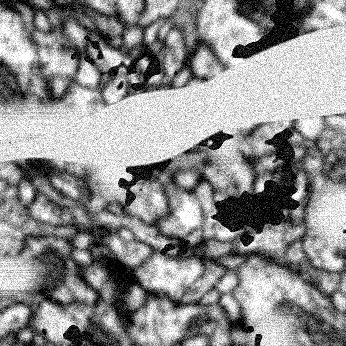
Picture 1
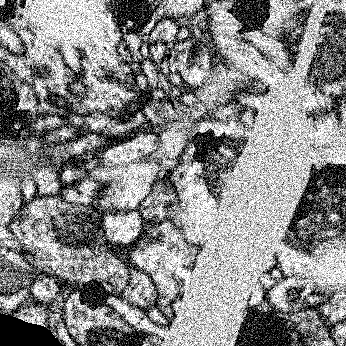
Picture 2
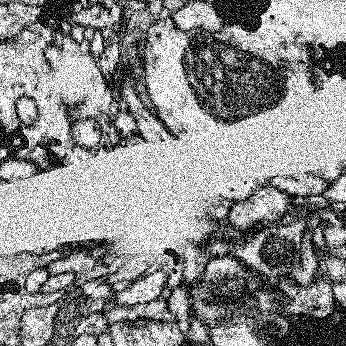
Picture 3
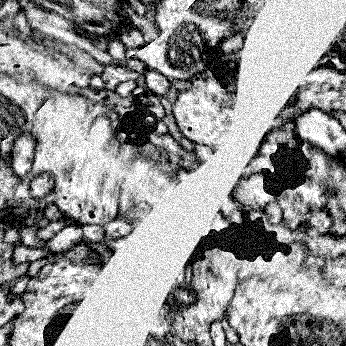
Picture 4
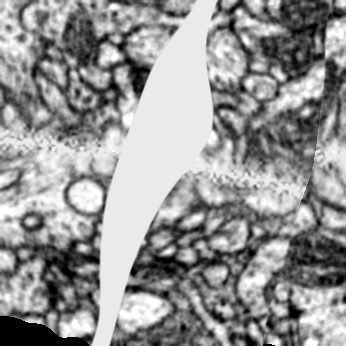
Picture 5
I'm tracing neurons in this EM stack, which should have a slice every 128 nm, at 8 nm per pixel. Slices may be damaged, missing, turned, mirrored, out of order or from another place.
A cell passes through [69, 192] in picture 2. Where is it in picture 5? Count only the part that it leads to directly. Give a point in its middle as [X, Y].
[94, 75]

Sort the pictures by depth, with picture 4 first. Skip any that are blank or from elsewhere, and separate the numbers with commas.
4, 1, 3, 5, 2

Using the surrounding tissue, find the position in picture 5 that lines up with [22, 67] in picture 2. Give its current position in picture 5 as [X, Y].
[26, 162]

